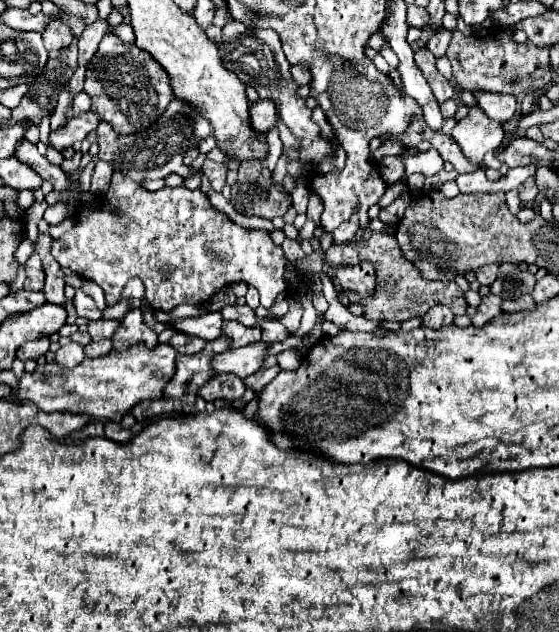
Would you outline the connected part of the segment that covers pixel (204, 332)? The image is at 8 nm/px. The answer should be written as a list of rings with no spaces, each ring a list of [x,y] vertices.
[[[206,313],[200,317],[188,317],[188,319],[174,321],[172,327],[180,333],[198,335],[198,337],[210,341],[210,339],[218,339],[222,335],[224,323],[226,323],[226,319],[222,317],[222,313]]]

